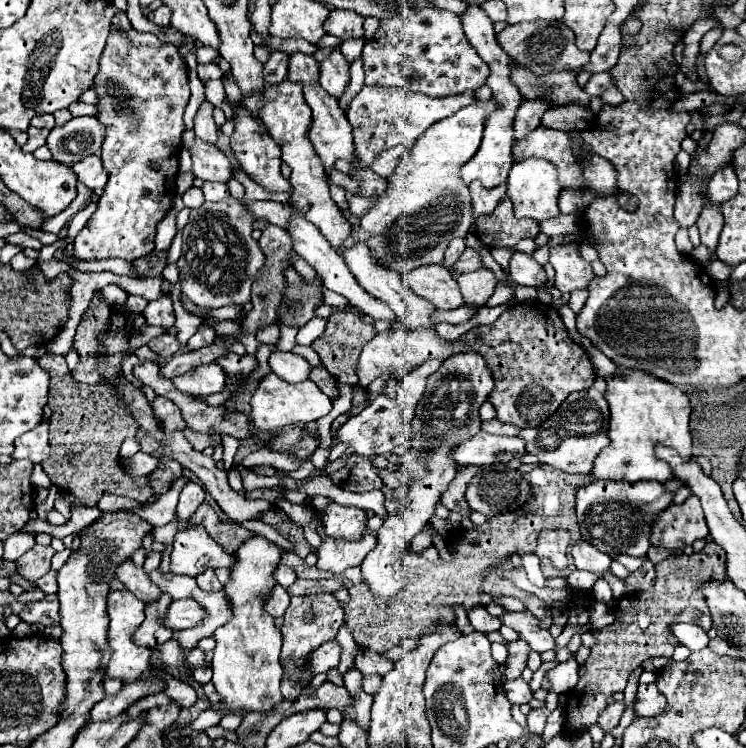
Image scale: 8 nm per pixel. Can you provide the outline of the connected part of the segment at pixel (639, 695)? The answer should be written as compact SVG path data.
M640 684L634 700L636 716L658 716L666 706L666 698L658 692L656 684Z

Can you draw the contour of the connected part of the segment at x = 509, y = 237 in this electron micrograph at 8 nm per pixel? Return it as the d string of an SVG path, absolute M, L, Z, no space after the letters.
M508 198L498 202L494 214L476 220L476 234L488 248L516 246L522 238L536 238L538 232L538 224L514 216L512 202Z

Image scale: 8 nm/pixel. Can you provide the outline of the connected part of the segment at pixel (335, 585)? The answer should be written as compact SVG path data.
M296 580L290 588L290 596L308 596L308 594L318 594L318 592L336 592L342 588L344 582L340 580Z

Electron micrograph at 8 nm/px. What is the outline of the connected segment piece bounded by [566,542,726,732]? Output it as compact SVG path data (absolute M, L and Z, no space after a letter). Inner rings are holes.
M716 542L706 544L700 552L680 554L676 562L684 564L684 568L690 570L688 576L684 576L682 570L676 570L678 566L672 566L672 556L662 560L660 564L656 564L656 584L646 592L622 598L614 608L616 622L612 626L592 630L596 646L590 648L590 658L580 666L580 680L568 694L566 702L566 726L570 728L570 732L586 732L592 724L596 724L598 714L606 708L606 698L618 690L624 690L630 672L634 672L644 660L672 656L678 644L678 640L672 634L674 624L688 622L700 626L702 630L712 628L712 618L708 616L708 606L702 596L702 584L706 580L726 580L724 556L724 550ZM678 578L692 580L678 582Z

